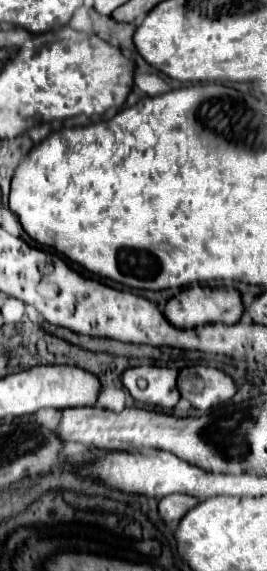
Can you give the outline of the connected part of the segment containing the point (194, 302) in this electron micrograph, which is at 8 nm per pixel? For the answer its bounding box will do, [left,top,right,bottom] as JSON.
[164,286,244,330]

